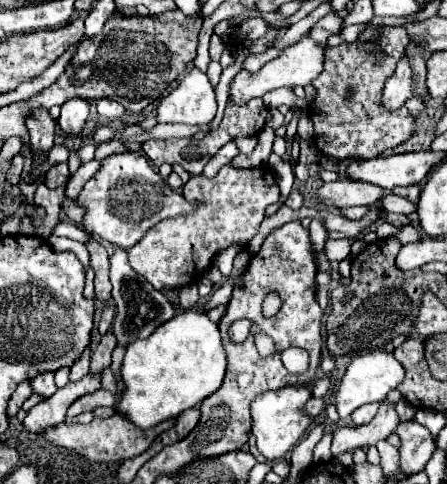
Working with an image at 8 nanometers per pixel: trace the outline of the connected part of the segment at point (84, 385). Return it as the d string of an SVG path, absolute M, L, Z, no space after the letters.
M102 370L96 372L96 374L90 372L80 382L68 382L64 388L56 390L54 396L50 396L48 400L36 404L28 412L28 416L24 418L24 428L38 434L48 426L60 424L72 402L76 402L78 398L82 398L86 394L92 394L100 388L100 378L102 378Z

